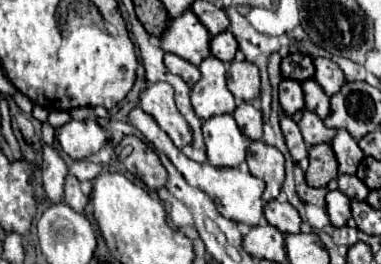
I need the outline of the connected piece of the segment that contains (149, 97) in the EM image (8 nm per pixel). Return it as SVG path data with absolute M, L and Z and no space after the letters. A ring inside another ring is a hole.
M152 83L140 95L140 107L150 113L178 149L192 143L192 129L174 105L174 89L168 83Z

